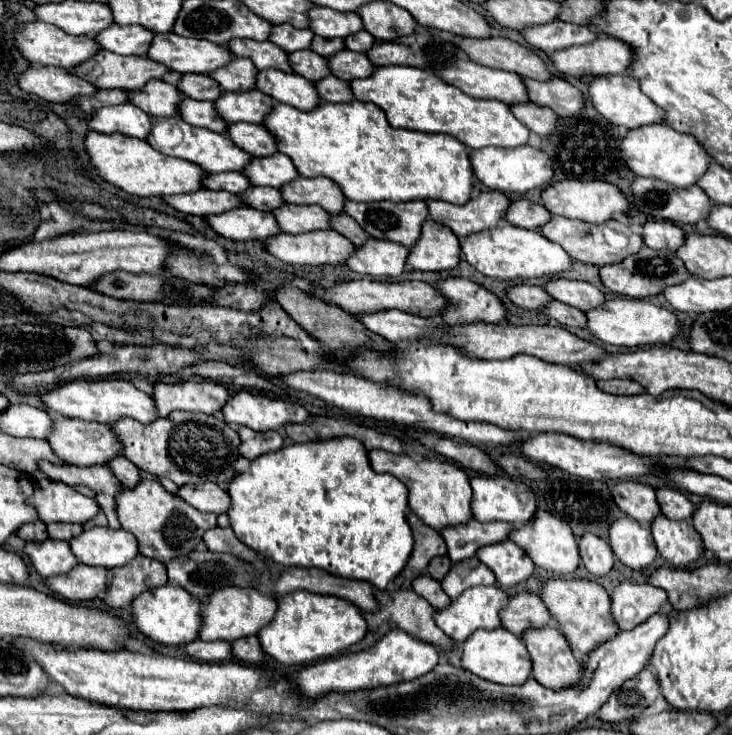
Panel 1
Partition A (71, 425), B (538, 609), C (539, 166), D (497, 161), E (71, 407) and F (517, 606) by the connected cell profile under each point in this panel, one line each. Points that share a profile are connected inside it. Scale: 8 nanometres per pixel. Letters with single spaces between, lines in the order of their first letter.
A
B F
C D
E

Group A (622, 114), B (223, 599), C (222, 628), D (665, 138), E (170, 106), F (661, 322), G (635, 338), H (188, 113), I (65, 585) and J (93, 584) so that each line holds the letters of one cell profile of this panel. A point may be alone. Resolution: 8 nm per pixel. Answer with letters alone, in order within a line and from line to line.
A
B C
D
E
F G
H
I J

